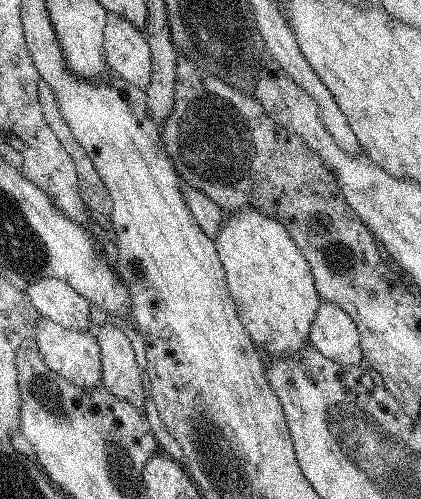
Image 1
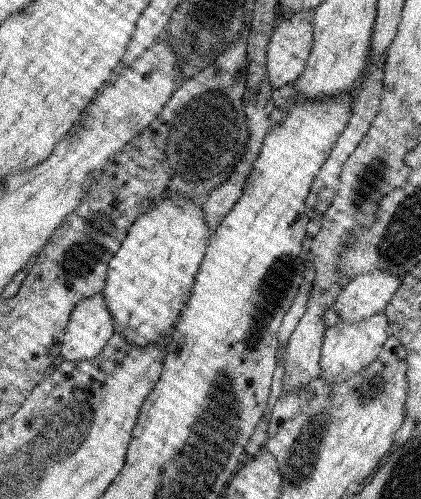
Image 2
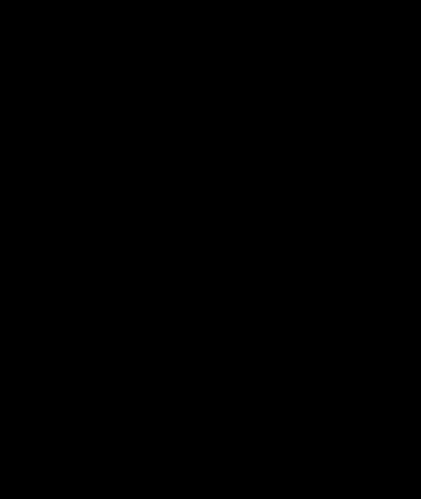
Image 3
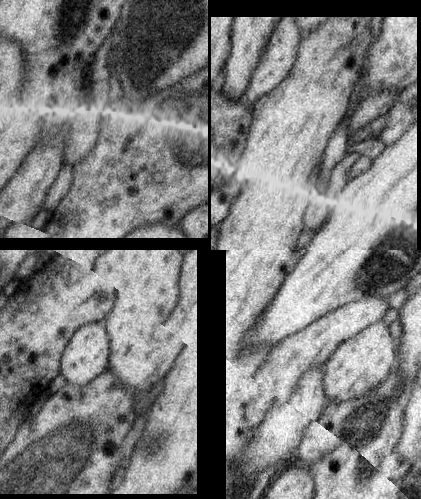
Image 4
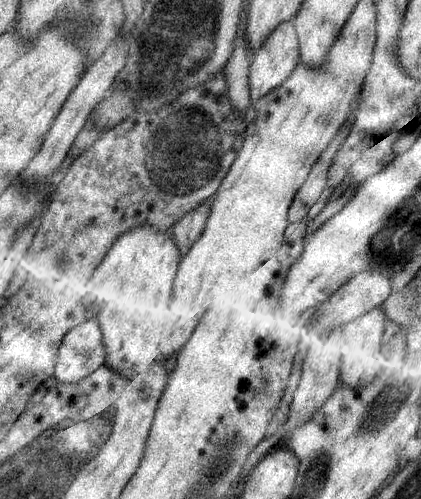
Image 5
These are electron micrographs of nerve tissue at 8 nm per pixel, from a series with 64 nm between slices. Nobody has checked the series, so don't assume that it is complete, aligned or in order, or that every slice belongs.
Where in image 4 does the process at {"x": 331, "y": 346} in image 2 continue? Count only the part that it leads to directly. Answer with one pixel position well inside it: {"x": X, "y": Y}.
{"x": 361, "y": 364}

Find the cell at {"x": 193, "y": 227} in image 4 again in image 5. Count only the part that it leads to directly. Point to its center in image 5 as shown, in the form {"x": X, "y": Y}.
{"x": 188, "y": 230}

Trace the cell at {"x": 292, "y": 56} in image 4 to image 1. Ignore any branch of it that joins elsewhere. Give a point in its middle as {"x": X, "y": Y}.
{"x": 127, "y": 54}

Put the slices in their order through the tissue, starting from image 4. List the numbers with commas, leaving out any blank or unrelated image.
4, 5, 1, 2

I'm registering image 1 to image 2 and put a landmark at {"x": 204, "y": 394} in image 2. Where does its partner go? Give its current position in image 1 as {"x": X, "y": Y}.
{"x": 216, "y": 394}

